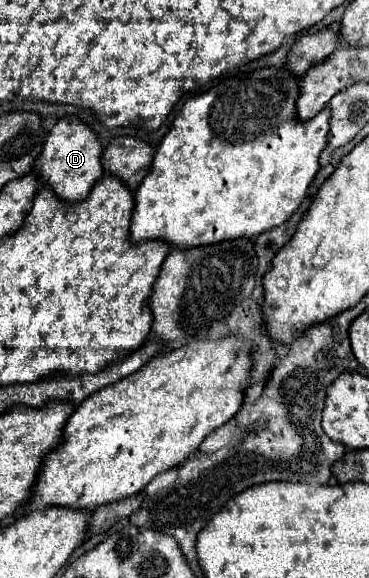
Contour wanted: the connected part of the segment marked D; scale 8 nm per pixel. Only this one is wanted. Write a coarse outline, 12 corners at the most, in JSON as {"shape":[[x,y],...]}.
{"shape":[[63,116],[35,160],[61,200],[87,198],[103,176],[103,146]]}

